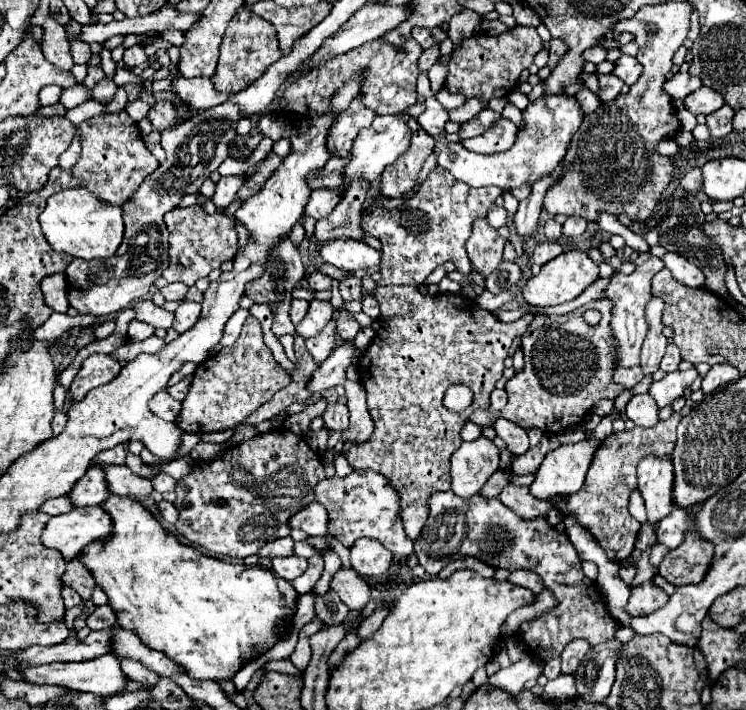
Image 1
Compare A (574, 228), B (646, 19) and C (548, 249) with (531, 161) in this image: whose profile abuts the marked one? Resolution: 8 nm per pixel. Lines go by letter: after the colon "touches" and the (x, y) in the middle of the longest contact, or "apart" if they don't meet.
A: apart
B: touches (571, 138)
C: apart

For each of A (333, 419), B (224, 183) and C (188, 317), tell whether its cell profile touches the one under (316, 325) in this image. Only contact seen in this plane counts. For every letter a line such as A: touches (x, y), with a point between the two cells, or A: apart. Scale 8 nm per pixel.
A: apart
B: apart
C: apart

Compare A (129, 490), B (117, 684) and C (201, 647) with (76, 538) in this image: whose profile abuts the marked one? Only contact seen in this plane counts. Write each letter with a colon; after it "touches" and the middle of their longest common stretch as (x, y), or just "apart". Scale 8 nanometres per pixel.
A: apart
B: apart
C: touches (102, 537)

